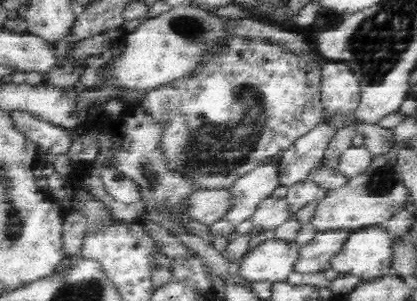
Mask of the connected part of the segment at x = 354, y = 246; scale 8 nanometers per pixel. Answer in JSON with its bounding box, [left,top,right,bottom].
[331,225,393,278]

